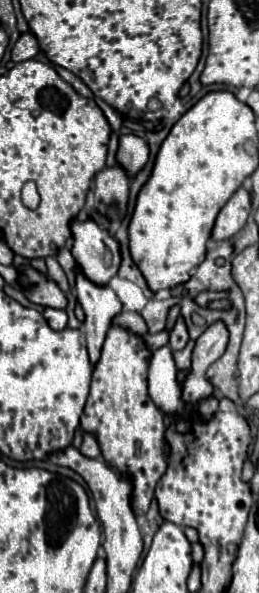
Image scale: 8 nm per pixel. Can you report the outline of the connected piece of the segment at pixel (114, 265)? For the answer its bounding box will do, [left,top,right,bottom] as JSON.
[73,219,121,285]

